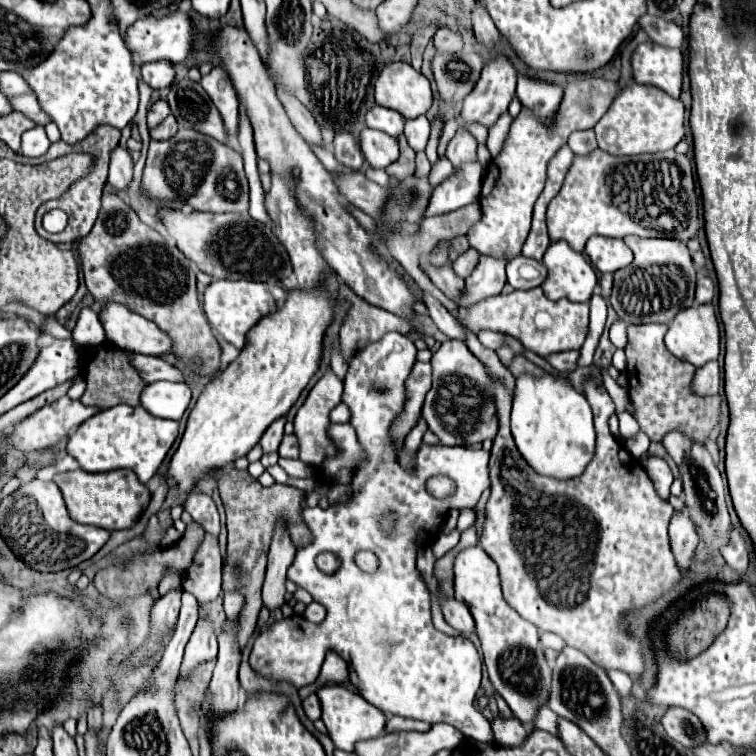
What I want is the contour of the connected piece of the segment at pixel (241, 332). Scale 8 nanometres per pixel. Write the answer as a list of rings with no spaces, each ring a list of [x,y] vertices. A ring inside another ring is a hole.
[[[212,280],[210,286],[204,290],[202,302],[204,302],[202,308],[204,308],[204,314],[210,322],[210,326],[214,330],[218,330],[218,334],[226,342],[234,344],[238,350],[246,342],[246,332],[262,316],[276,310],[276,300],[270,296],[266,286],[260,282],[254,282],[254,280]]]

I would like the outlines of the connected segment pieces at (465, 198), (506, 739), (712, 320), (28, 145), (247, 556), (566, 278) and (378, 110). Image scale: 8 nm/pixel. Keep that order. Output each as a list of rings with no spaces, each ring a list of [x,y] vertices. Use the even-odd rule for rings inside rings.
[[[466,162],[456,168],[454,176],[446,178],[434,188],[426,216],[448,214],[452,210],[458,210],[460,206],[476,202],[482,186],[480,174],[484,176],[484,168],[480,166],[480,162]]]
[[[494,718],[492,720],[492,730],[496,736],[496,742],[500,742],[500,746],[522,746],[528,732],[522,726],[522,722],[516,722],[516,718]]]
[[[702,304],[696,308],[690,306],[680,310],[680,314],[676,314],[676,318],[670,322],[664,342],[666,342],[666,348],[676,358],[690,362],[696,368],[704,366],[710,360],[716,360],[720,354],[720,326],[718,326],[718,318],[712,304]]]
[[[34,126],[32,130],[22,134],[22,156],[42,156],[50,148],[50,140],[42,126]]]
[[[232,466],[218,468],[214,472],[222,496],[222,504],[226,508],[226,524],[228,524],[228,564],[224,572],[224,590],[240,590],[246,598],[244,608],[240,612],[240,630],[238,630],[238,642],[244,648],[248,638],[252,636],[256,628],[256,618],[262,608],[262,582],[264,582],[264,570],[266,570],[266,554],[272,538],[272,530],[280,520],[284,520],[284,526],[292,534],[292,542],[296,546],[304,546],[310,542],[310,530],[306,530],[300,510],[302,510],[302,500],[304,492],[286,486],[286,484],[272,484],[272,486],[262,486],[256,478],[248,474],[248,470],[238,470]],[[240,562],[240,576],[234,574],[234,564]]]
[[[564,240],[552,242],[544,254],[548,278],[542,284],[550,300],[568,298],[572,302],[588,302],[598,280],[592,264],[584,254],[574,252]]]
[[[372,106],[366,112],[366,126],[374,128],[374,130],[382,130],[390,136],[398,136],[404,132],[404,116],[390,110],[390,108],[382,108],[382,106]]]

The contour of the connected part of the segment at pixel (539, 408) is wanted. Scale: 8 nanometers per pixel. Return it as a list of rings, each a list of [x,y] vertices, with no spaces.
[[[522,374],[516,378],[510,428],[518,452],[542,476],[556,480],[576,478],[594,458],[596,434],[588,400],[550,374],[544,374],[542,378]]]

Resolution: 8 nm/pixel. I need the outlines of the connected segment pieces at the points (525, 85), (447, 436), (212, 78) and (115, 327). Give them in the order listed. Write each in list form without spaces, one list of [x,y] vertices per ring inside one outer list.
[[[518,74],[516,96],[520,98],[522,106],[528,106],[544,122],[550,124],[556,114],[556,106],[560,104],[560,98],[562,98],[562,86]]]
[[[446,340],[434,352],[432,388],[426,394],[422,418],[428,428],[446,446],[470,446],[484,440],[494,440],[498,432],[498,414],[492,394],[492,378],[488,368],[460,340]]]
[[[214,66],[210,74],[202,76],[200,80],[202,88],[208,92],[208,96],[212,98],[212,102],[216,104],[216,108],[220,110],[222,118],[224,118],[224,126],[228,132],[228,146],[238,148],[236,142],[236,134],[238,134],[238,96],[236,96],[236,88],[232,84],[232,80],[228,78],[226,70],[222,70],[220,66]]]
[[[106,302],[98,310],[98,318],[104,326],[106,340],[116,348],[148,356],[170,354],[172,340],[164,332],[160,332],[154,322],[128,310],[126,306]]]

